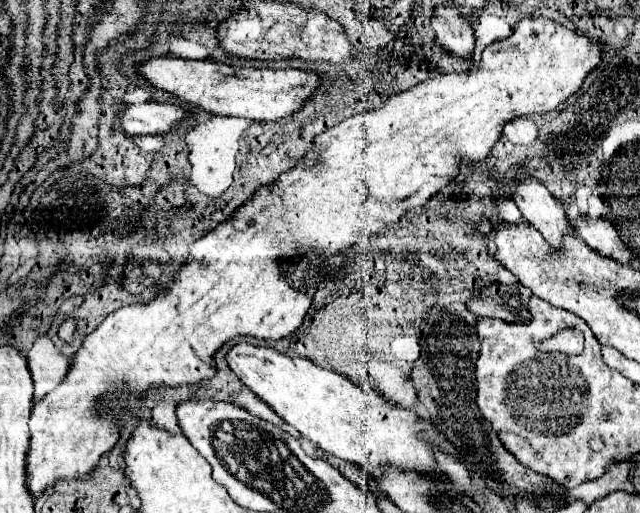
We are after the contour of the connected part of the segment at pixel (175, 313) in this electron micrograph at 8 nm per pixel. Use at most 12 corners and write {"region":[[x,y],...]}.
{"region":[[523,19],[315,137],[85,337],[31,411],[27,487],[85,477],[125,385],[283,339],[283,265],[343,255],[553,111],[601,61]]}

